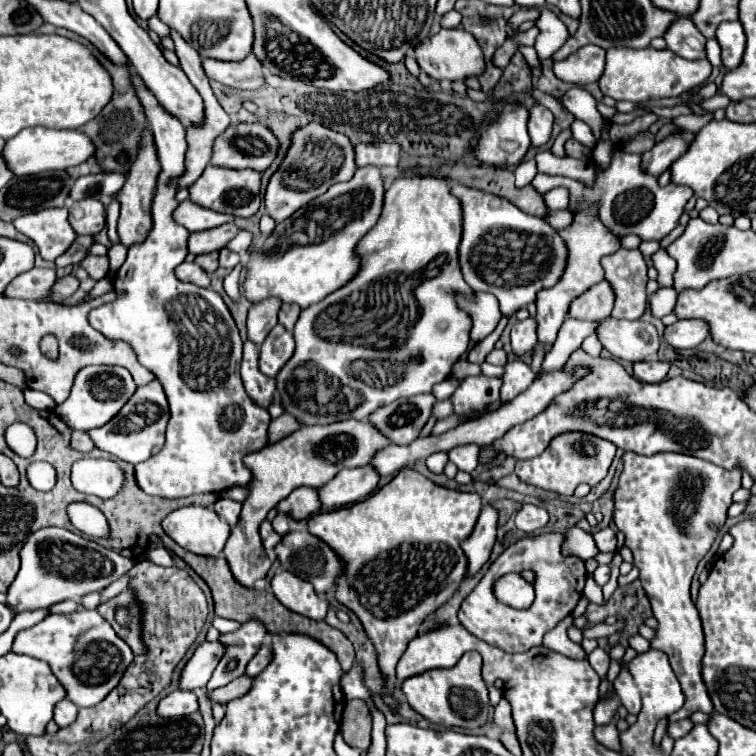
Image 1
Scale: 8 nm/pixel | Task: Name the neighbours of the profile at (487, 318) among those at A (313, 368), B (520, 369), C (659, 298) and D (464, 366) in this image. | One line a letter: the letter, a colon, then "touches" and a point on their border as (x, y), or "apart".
A: touches (467, 312)
B: apart
C: apart
D: apart

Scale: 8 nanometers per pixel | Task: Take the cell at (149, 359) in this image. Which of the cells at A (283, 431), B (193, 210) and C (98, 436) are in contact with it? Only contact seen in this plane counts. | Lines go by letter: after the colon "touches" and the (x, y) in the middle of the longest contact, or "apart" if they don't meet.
A: touches (266, 431)
B: touches (177, 221)
C: touches (166, 424)

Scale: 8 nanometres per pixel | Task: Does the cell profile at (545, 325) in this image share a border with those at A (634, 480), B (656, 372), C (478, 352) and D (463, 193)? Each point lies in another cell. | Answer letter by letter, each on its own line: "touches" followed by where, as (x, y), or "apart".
A: apart
B: apart
C: apart
D: touches (563, 267)

